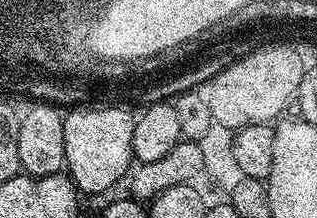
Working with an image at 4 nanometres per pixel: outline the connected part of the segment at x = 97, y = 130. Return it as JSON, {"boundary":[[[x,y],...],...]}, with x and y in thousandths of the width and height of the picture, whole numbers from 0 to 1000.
{"boundary":[[[237,491],[199,528],[205,766],[249,885],[334,881],[413,771],[423,734],[416,596],[429,532],[397,495],[271,491]]]}

